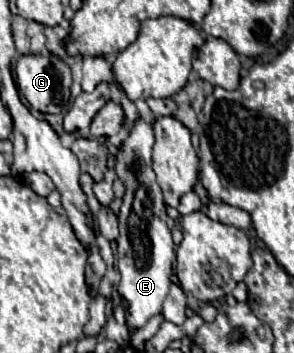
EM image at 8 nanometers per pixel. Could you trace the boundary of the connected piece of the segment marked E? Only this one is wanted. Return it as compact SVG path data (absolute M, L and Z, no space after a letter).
M138 118L128 138L120 144L116 152L116 176L126 186L124 204L120 208L120 238L118 238L118 270L122 280L118 284L118 292L130 302L128 308L128 326L132 330L142 328L152 316L162 312L162 302L170 288L172 276L172 260L174 260L174 242L170 228L166 224L166 204L162 198L162 190L156 182L152 170L152 146L154 146L154 130L152 124L144 118Z

